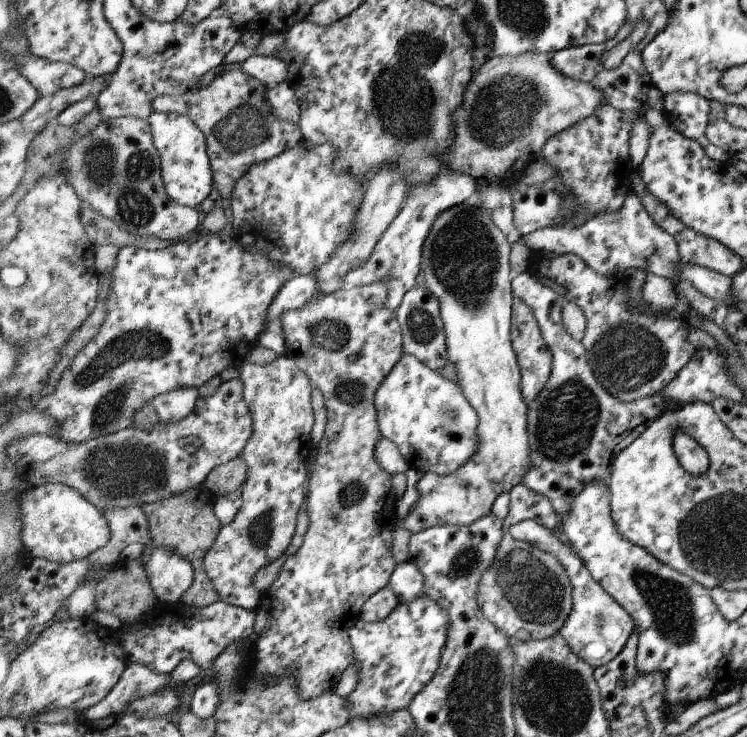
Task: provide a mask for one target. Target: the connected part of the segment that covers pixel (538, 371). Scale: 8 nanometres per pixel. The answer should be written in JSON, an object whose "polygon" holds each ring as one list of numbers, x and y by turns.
{"polygon":[[514,298,512,340,514,352,517,353,518,364,521,364,522,396,525,396,526,402,530,403,545,390,546,383,549,382,553,372,553,352,541,334,541,327,537,323,533,309,518,298]]}

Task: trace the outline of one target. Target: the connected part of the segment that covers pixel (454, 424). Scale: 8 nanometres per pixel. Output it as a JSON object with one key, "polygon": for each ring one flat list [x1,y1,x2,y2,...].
{"polygon":[[403,354,378,387,377,408,381,436,392,440,409,468,418,472,450,474,464,466,478,450,476,409,462,394,456,381,440,375,412,354]]}

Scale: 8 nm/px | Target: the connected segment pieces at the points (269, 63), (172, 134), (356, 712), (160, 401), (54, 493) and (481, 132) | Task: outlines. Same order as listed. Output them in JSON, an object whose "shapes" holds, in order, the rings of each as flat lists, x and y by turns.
{"shapes":[[[251,55,242,63,242,69,269,88,288,80,286,63,276,57]],[[156,111,149,119,152,121,155,142,163,158,163,175,170,196,174,197,174,200,177,200,180,204,195,209,206,208,215,198,214,184,216,184,213,161,209,154,208,136,186,114]],[[420,594,412,602,397,603,390,616,380,622,361,619,350,629,359,678,355,690,344,698,350,717,370,718,376,714,392,714,409,710,410,702,437,674,442,648,448,634,448,612,436,600]],[[180,388,168,394,160,394,153,400,153,404,163,422,180,422,188,418,196,410,201,397,199,388]],[[48,483,19,492,24,514,23,543,34,558,46,557,60,564,88,559,112,540,112,529,105,512,84,494,64,483]],[[526,52,520,56,493,57,474,72,473,82,465,91,465,100,454,112,456,136,450,148,442,154,442,162,456,172,468,174,489,185,511,186,524,174,535,157,542,152,546,139,557,136,566,128,594,114,604,102,602,90,589,82,572,80,553,67,552,54]]]}

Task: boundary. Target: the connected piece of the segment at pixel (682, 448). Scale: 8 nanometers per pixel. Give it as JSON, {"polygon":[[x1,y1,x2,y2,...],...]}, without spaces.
{"polygon":[[676,430,674,432,674,449,682,468,692,476,702,476,709,466,708,453,702,445,690,438,689,434]]}

